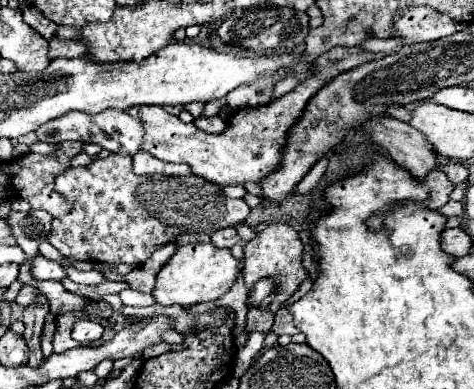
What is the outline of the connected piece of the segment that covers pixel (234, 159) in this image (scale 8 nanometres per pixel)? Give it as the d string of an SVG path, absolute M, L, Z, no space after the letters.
M334 47L314 61L310 77L290 93L256 109L232 111L228 117L228 129L220 135L204 133L194 123L182 123L176 115L170 115L158 105L134 105L126 109L126 113L142 123L144 139L140 149L152 157L168 163L188 163L194 175L204 177L216 185L244 185L244 181L258 183L262 177L272 173L282 159L280 151L286 143L288 131L302 115L310 97L338 73L354 69L372 59L376 59L376 53L362 51L360 47Z

